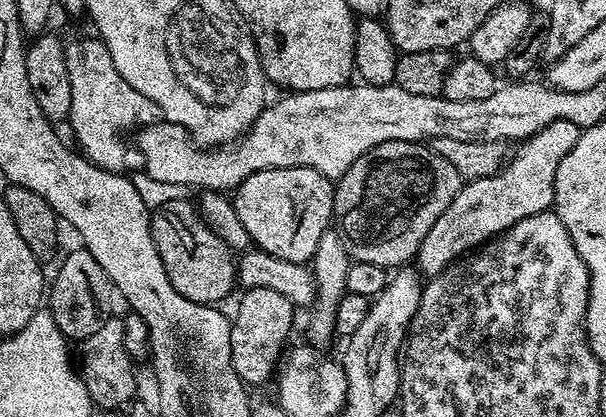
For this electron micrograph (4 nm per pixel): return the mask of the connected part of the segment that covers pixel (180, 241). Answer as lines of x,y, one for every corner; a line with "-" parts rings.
183,199
164,203
150,214
150,234
152,243
156,243
156,251
160,255
160,263
164,263
164,271
168,271
168,279
184,299
201,305
217,306
233,289
236,289
236,257
232,250
214,234
199,216
195,202

